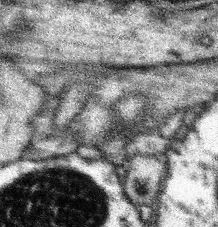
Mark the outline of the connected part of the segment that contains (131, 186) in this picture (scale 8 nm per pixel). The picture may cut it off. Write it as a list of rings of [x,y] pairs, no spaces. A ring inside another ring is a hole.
[[[165,152],[153,156],[135,154],[126,162],[126,195],[135,206],[155,203],[167,174],[166,162]]]

